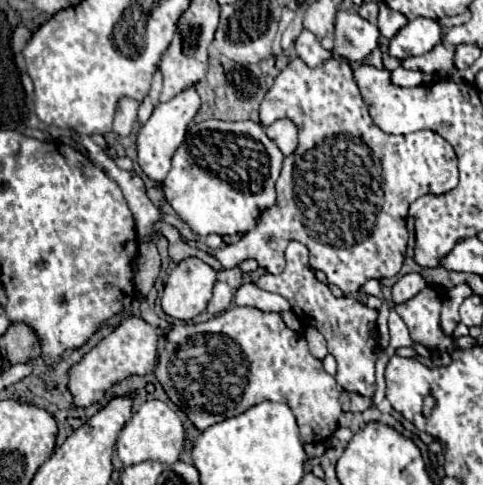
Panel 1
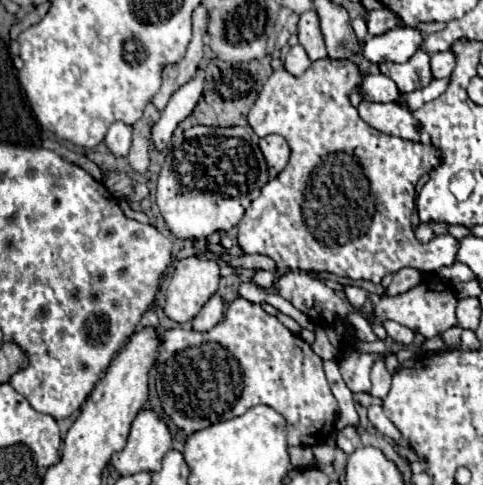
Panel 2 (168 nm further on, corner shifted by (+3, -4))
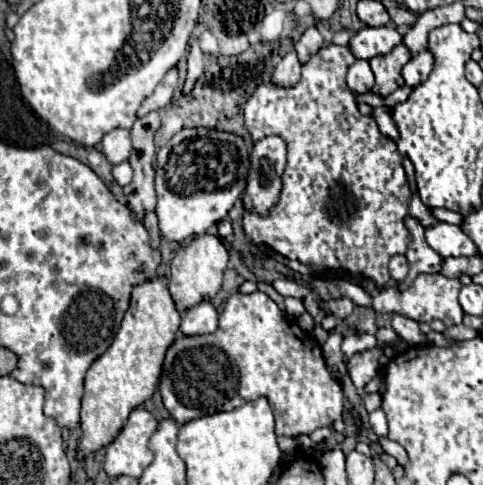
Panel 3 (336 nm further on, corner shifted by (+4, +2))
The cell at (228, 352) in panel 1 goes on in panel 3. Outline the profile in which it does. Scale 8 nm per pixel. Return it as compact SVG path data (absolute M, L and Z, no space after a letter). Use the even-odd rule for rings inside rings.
M235 292L225 302L223 314L219 316L219 328L213 334L205 336L183 336L177 334L175 342L169 346L163 362L163 374L159 382L159 392L163 396L163 404L169 414L177 420L177 424L185 424L189 420L227 412L243 406L249 400L257 400L265 396L275 412L275 432L277 436L301 436L311 434L317 428L329 426L343 416L345 396L341 384L327 370L321 346L317 340L303 332L295 320L287 318L279 306L263 292L241 294Z

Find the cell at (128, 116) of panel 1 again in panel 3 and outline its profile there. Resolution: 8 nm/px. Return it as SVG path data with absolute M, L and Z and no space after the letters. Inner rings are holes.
M115 128L103 136L103 154L111 164L121 164L129 158L131 152L131 134L125 128Z

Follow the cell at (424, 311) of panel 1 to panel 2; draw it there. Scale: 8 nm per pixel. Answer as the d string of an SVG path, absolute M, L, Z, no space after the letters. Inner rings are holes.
M426 280L426 282L420 282L418 286L410 288L408 292L404 294L398 294L398 296L382 296L380 302L374 306L374 316L384 322L384 320L394 320L414 332L420 332L422 336L430 338L430 336L436 336L436 334L442 334L444 330L452 328L458 324L456 320L456 314L454 314L454 308L456 308L456 294L452 290L452 286L448 284L442 284L442 282L432 282L432 280Z

